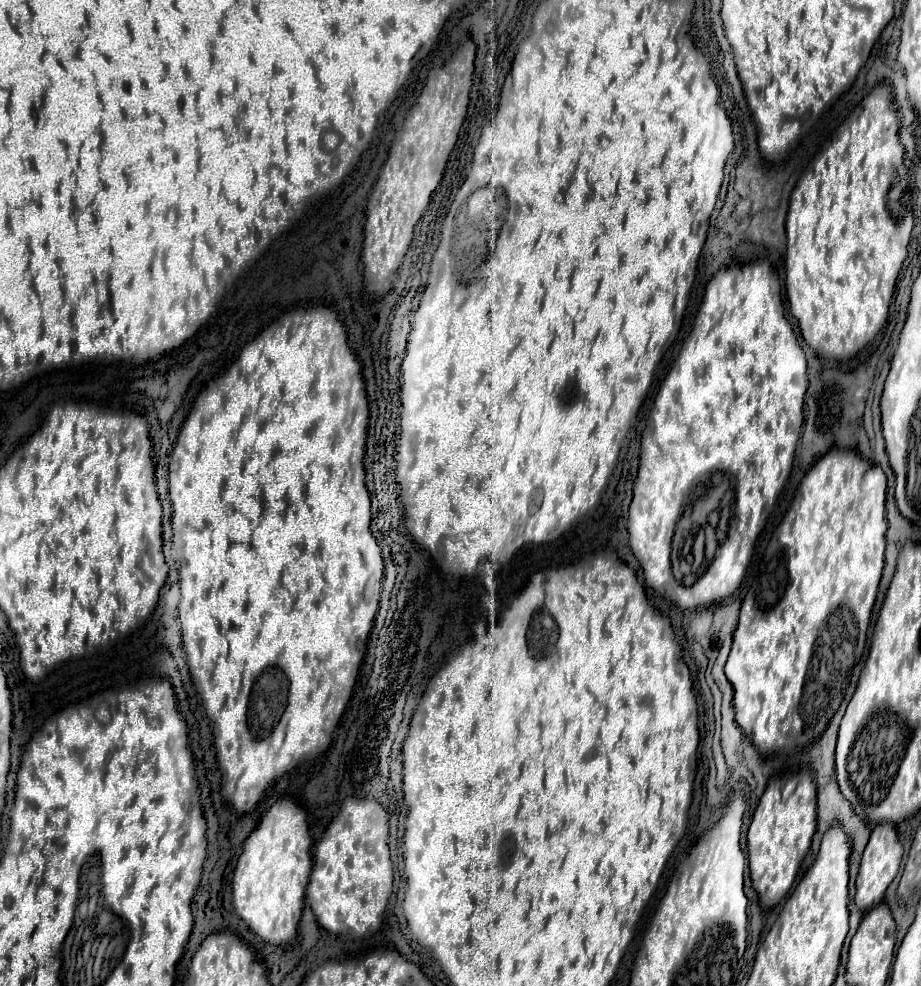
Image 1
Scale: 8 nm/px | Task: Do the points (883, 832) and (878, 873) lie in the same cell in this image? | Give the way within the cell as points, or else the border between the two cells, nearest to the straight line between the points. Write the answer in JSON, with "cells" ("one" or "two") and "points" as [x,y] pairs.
{"cells":"one","points":[[889,840],[888,855]]}

